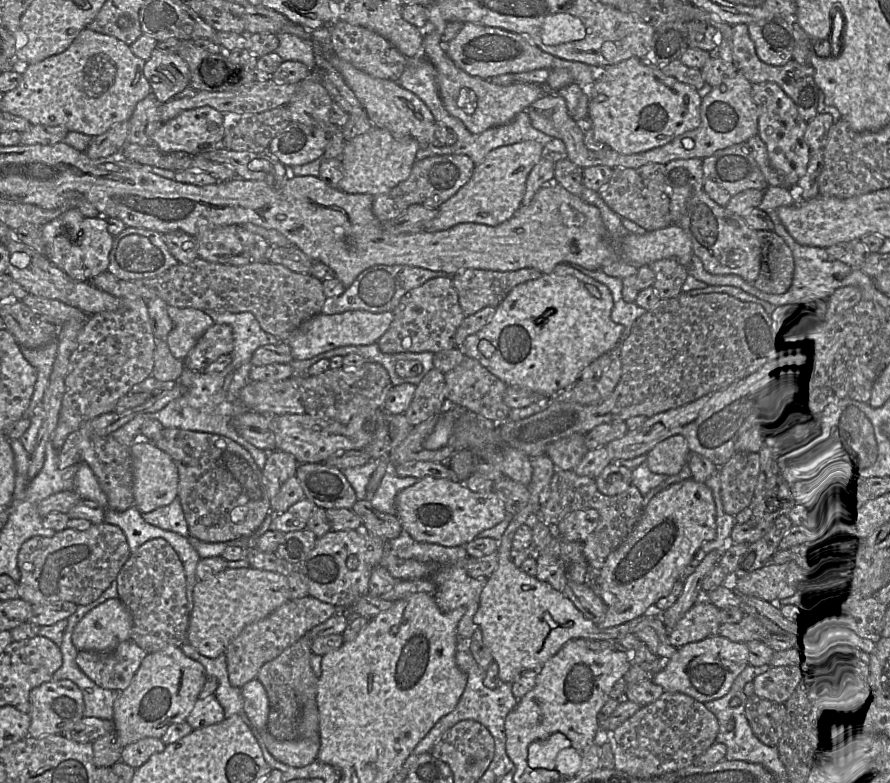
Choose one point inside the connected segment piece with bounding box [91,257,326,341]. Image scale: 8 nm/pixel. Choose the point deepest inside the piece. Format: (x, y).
(281, 300)

